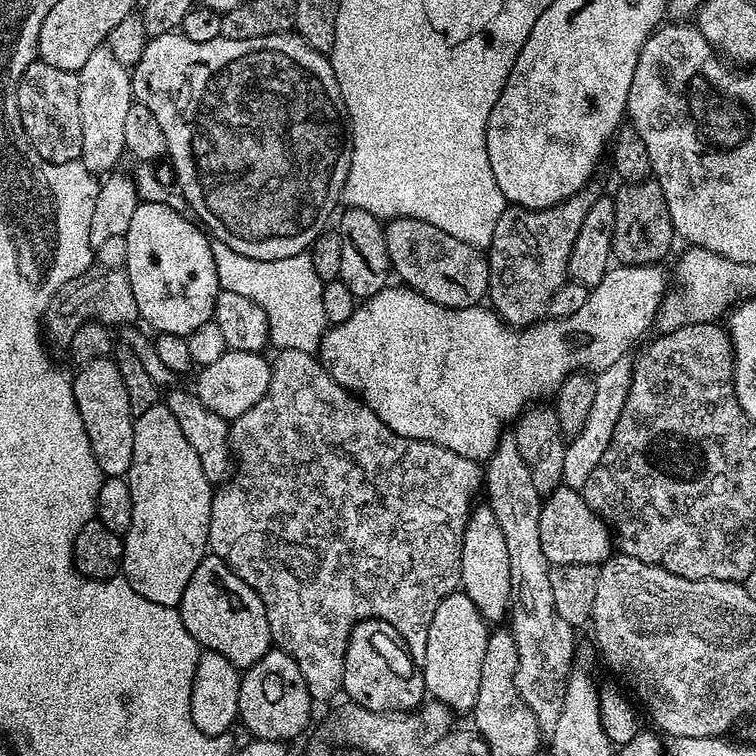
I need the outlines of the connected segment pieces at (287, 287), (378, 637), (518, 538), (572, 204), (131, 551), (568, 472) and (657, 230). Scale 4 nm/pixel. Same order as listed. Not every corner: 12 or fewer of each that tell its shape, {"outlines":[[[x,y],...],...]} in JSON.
{"outlines":[[[213,239],[221,289],[262,306],[276,350],[315,353],[325,281],[308,252],[246,258]],[[359,620],[342,692],[379,712],[416,710],[423,671],[384,620]],[[505,435],[483,491],[510,554],[516,685],[541,733],[562,714],[577,633],[554,606],[542,497]],[[601,194],[505,207],[486,250],[486,300],[504,323],[548,316]],[[164,402],[139,413],[122,576],[179,602],[214,485]],[[631,359],[596,376],[586,424],[567,441],[563,483],[583,489],[610,446]],[[655,178],[614,192],[612,254],[660,264],[676,231]]]}

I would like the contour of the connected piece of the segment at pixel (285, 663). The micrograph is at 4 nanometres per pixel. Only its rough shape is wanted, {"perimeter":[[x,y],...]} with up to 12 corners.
{"perimeter":[[269,650],[241,675],[239,723],[291,742],[314,701],[298,662]]}

